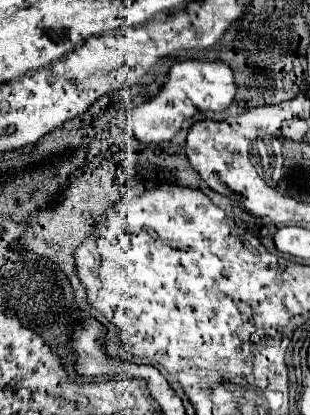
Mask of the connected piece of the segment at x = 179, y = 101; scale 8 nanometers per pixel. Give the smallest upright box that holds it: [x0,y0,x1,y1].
[130,61,238,143]

